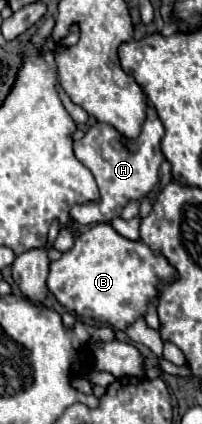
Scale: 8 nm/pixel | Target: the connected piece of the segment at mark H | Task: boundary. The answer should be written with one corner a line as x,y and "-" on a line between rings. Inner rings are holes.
150,105
146,109
146,121
142,125
142,131
134,139
134,143
128,141
112,125
94,121
84,133
84,137
74,143
74,155
84,167
92,171
100,189
100,201
88,205
74,205
70,211
72,219
80,225
110,223
114,217
122,213
122,209
130,199
144,199
158,183
158,169
160,163
164,161
164,155
160,151
162,135
164,135
164,127
156,115
156,109

